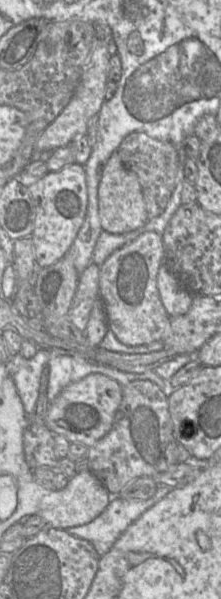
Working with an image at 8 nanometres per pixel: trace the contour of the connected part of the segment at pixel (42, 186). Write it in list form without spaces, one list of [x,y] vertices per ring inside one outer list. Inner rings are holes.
[[[73,163],[56,172],[48,172],[28,185],[35,206],[34,230],[31,239],[38,268],[45,268],[67,254],[82,226],[88,205],[84,165]]]

